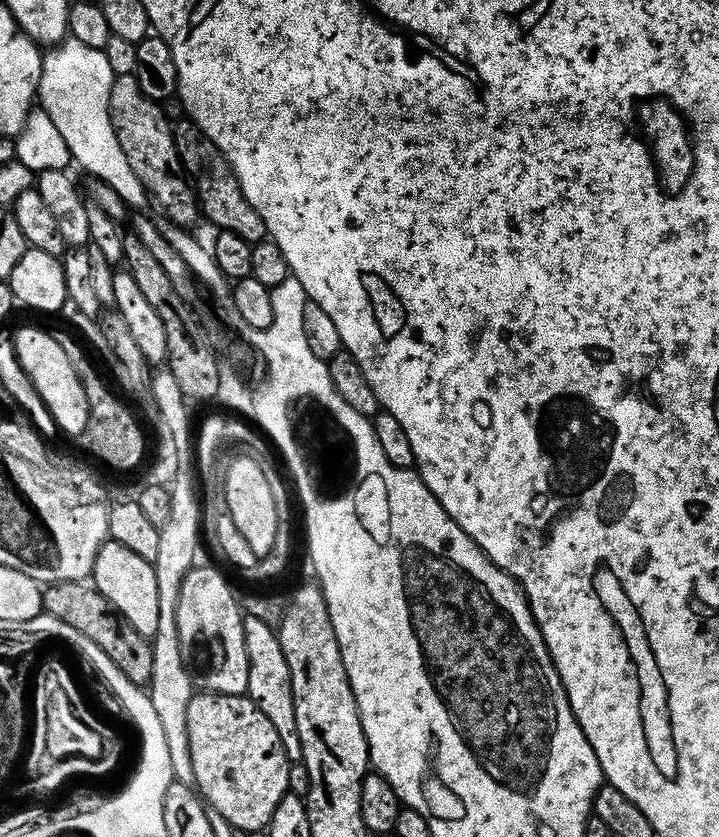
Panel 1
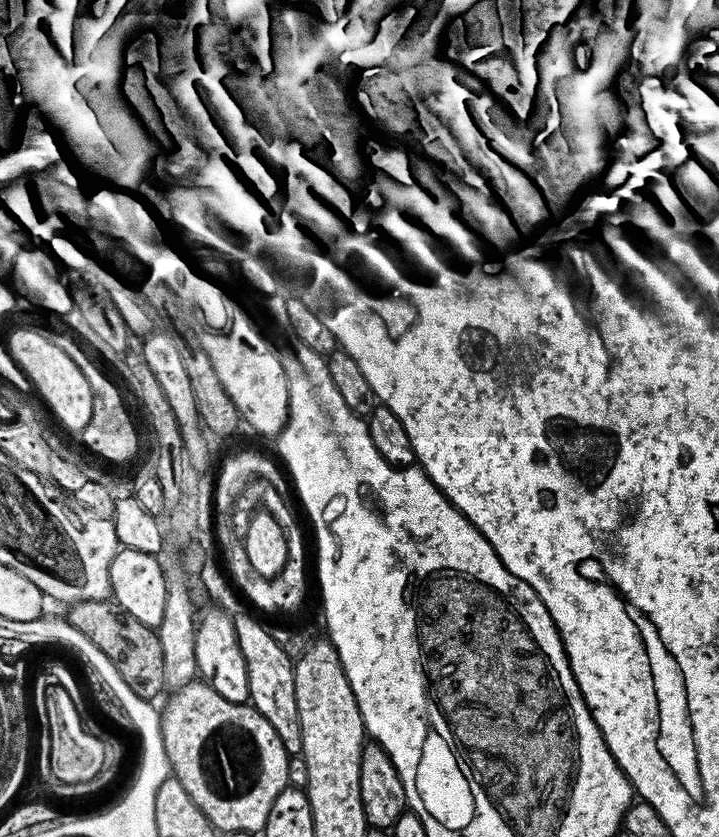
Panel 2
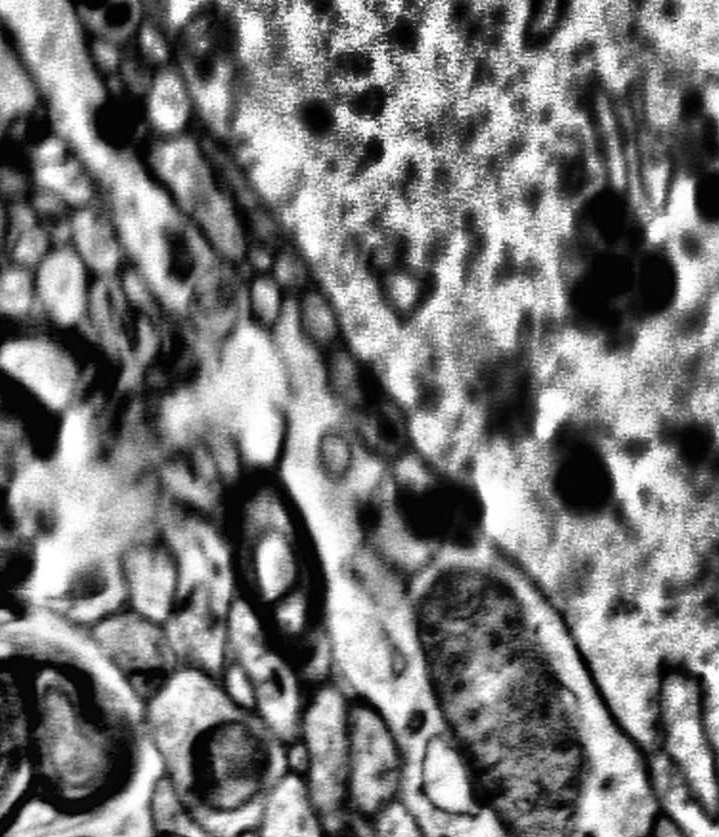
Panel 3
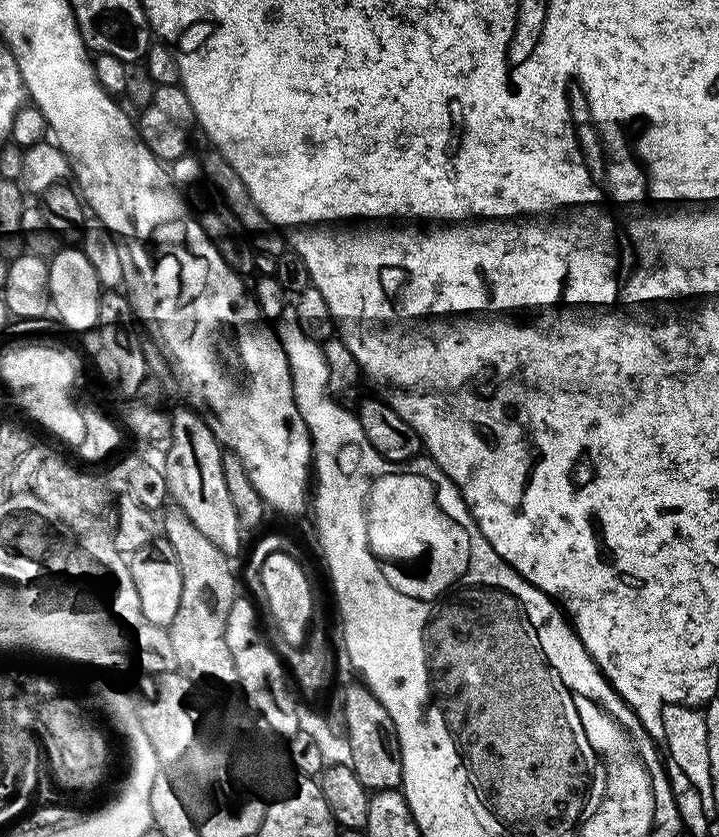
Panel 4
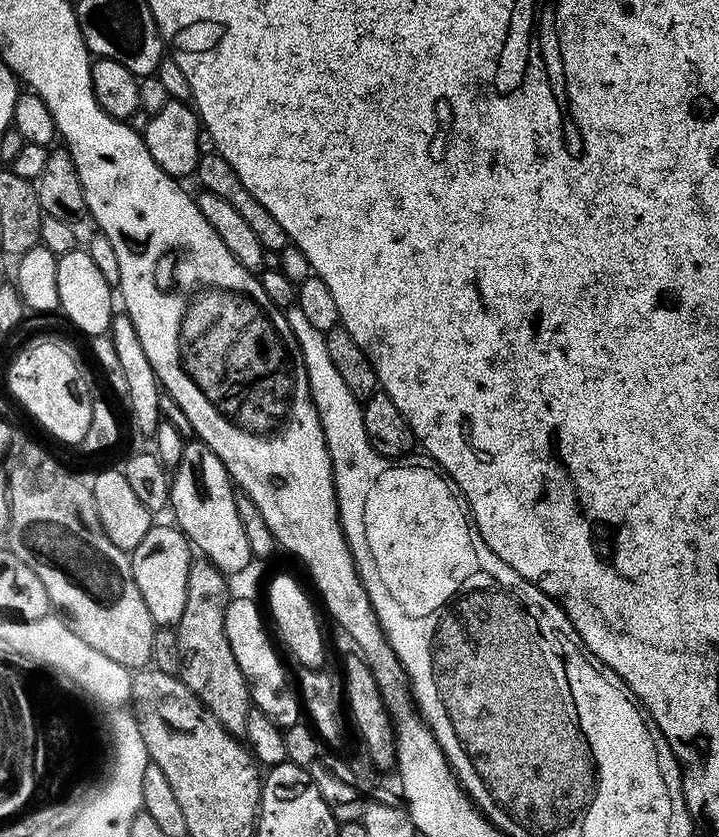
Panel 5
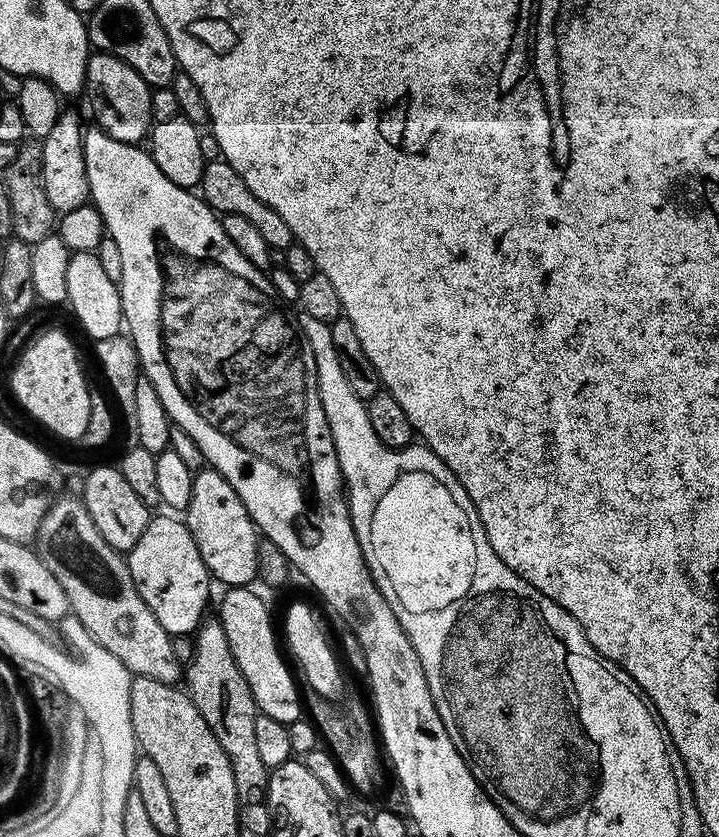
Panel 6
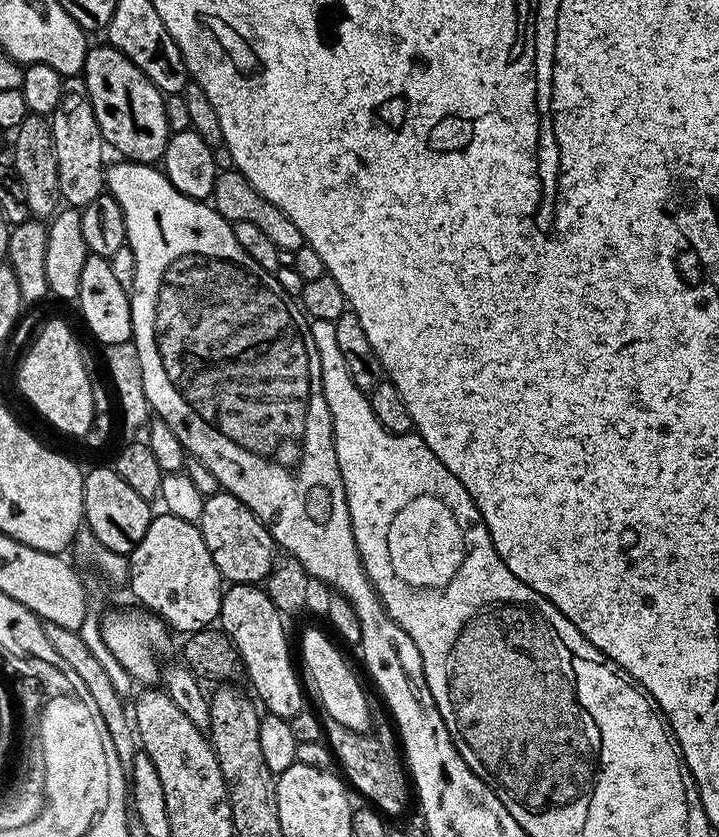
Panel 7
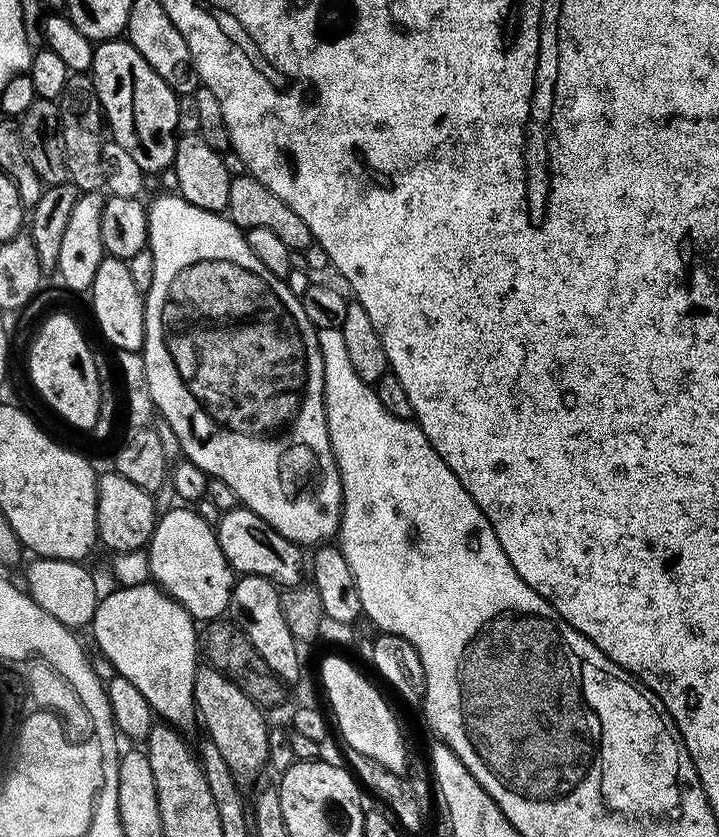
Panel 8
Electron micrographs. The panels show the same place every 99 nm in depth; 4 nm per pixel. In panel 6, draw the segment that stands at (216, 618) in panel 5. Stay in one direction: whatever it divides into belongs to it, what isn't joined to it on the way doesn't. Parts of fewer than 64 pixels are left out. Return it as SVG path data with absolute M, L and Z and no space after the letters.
M218 622L208 623L201 623L194 633L192 659L186 664L186 691L194 706L198 706L198 714L206 718L206 726L214 730L218 746L222 746L222 750L226 750L226 758L230 758L230 770L234 770L234 786L241 805L263 805L270 769L266 762L262 762L254 734L258 715L254 694L250 690L250 682L246 682L246 674L242 674L238 662L232 657L230 642L226 642L226 630L222 630Z

